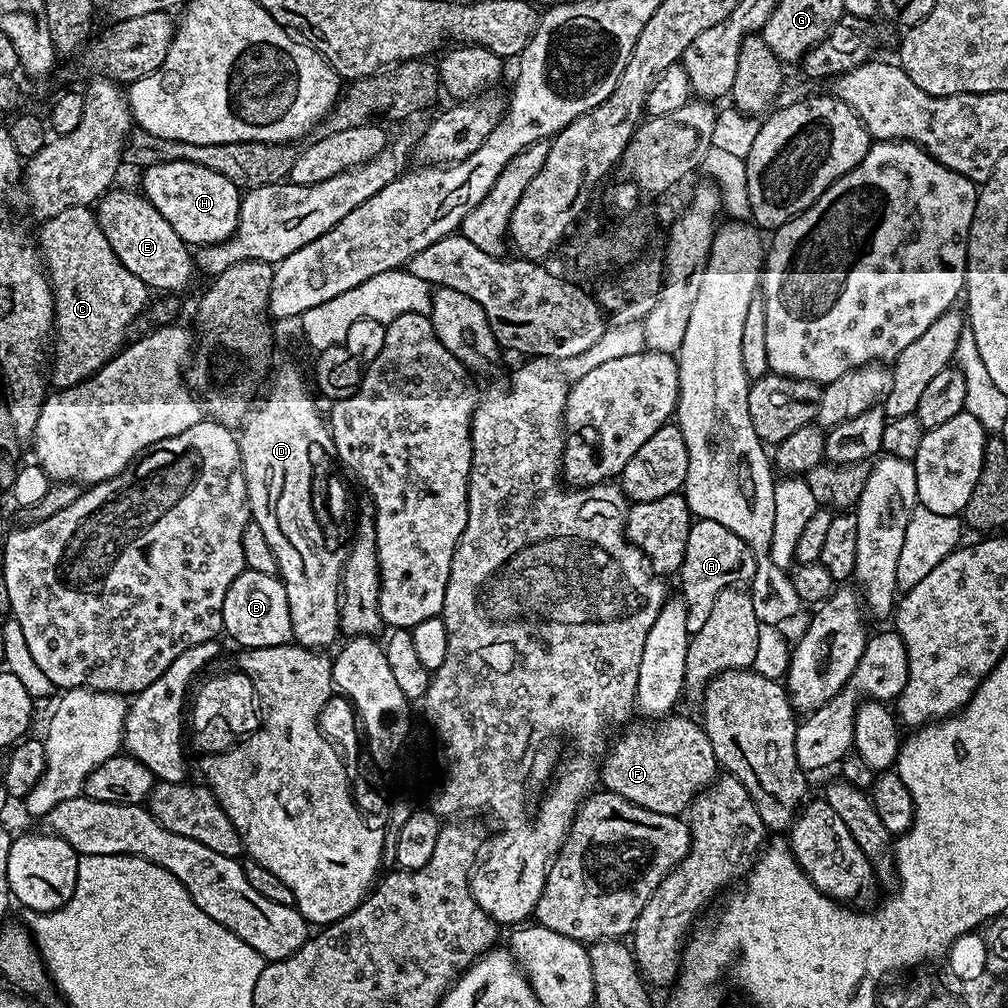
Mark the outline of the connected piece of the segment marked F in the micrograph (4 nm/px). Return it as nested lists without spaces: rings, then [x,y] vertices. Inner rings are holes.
[[[669,715],[663,722],[625,727],[621,731],[625,732],[611,741],[602,757],[599,783],[607,791],[646,810],[654,810],[654,814],[680,816],[687,813],[693,800],[717,779],[718,765],[714,746],[710,746],[710,738],[706,738],[703,727],[697,721],[695,724],[676,715]]]

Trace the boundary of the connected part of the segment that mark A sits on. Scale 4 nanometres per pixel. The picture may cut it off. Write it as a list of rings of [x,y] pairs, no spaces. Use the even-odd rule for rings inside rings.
[[[697,519],[686,538],[686,554],[678,573],[680,592],[686,608],[686,626],[690,633],[702,630],[714,598],[722,590],[748,582],[754,574],[754,553],[737,534],[722,526],[719,522]],[[742,580],[742,581],[740,581]]]

